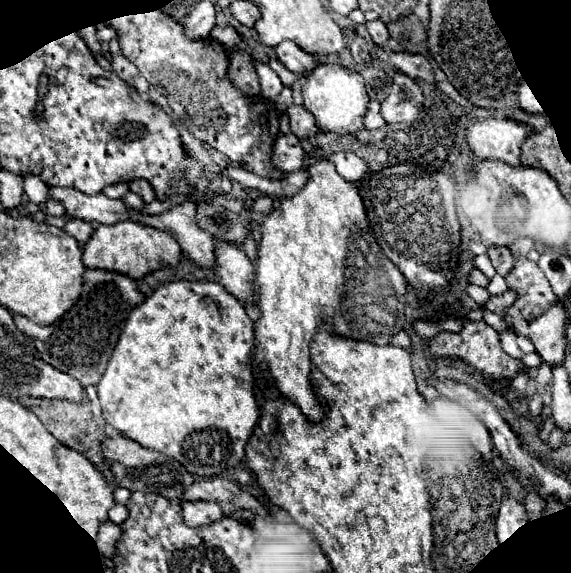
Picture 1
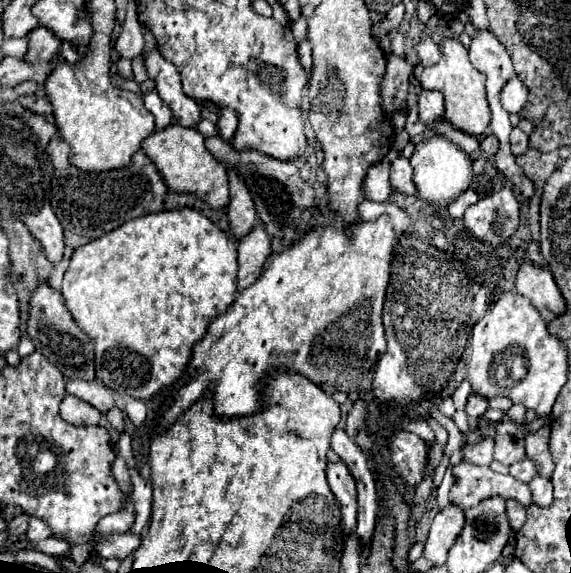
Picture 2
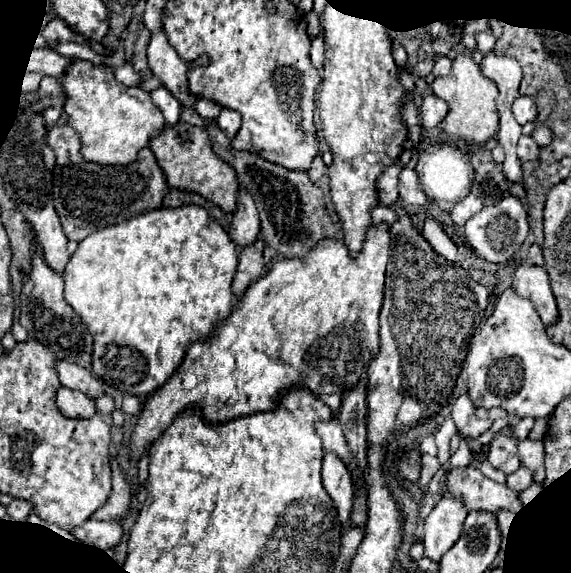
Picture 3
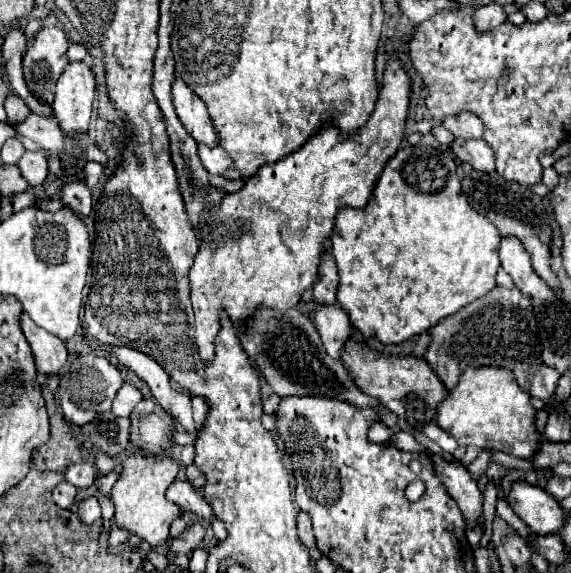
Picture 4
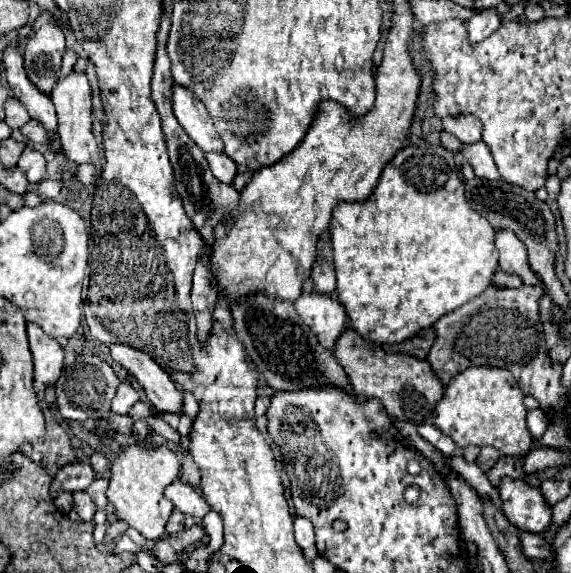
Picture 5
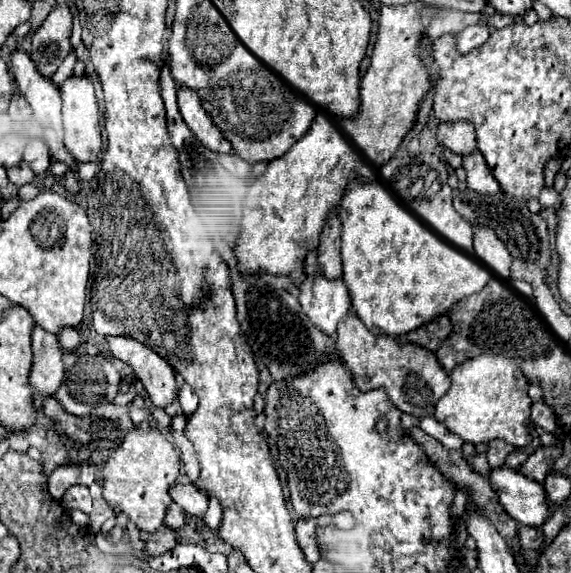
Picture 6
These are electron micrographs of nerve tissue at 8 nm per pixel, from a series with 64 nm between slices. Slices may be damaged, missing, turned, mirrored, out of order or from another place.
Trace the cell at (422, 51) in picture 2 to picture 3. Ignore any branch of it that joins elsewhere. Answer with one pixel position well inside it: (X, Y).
(441, 65)

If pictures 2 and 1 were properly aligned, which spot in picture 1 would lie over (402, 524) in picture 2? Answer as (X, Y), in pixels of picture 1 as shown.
(523, 402)

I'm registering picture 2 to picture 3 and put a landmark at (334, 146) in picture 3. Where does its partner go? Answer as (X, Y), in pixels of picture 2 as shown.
(329, 145)

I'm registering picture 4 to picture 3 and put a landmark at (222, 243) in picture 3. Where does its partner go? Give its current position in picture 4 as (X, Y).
(357, 315)

